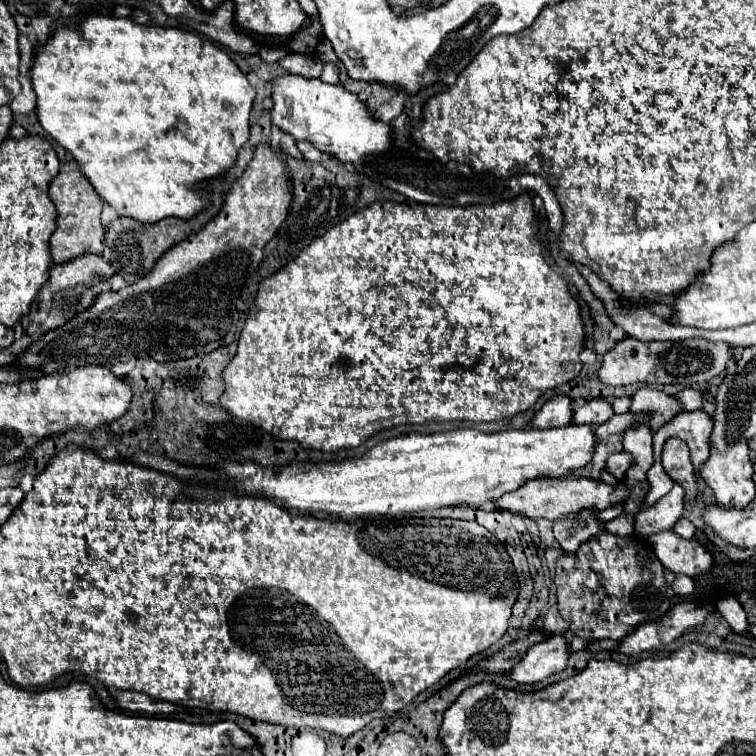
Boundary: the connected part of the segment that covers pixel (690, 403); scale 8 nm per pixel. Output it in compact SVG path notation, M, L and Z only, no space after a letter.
M684 389L684 391L680 391L680 393L672 395L672 397L682 405L684 413L702 407L702 391L700 389Z

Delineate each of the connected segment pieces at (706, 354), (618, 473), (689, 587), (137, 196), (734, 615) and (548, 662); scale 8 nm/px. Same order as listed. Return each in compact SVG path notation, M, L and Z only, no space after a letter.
M626 337L616 343L602 359L598 369L598 379L606 385L620 387L632 383L646 385L668 385L680 383L686 387L704 387L716 375L726 373L730 361L730 345L710 345L702 339L690 339L682 343L672 341L638 341L634 337Z
M620 451L620 453L610 455L608 461L606 461L606 465L608 465L608 471L610 471L616 479L622 479L622 477L626 475L626 471L634 465L634 457L632 457L630 453L626 453L626 451Z
M676 575L674 583L672 583L672 589L676 595L684 597L684 595L690 595L694 591L694 581L688 577L688 575Z
M88 15L80 23L80 31L72 27L60 27L56 29L50 39L44 45L36 47L34 53L34 65L30 67L30 79L34 93L38 97L36 101L36 117L42 125L42 129L64 149L68 151L76 163L80 165L86 179L92 183L96 193L110 203L118 215L122 217L134 217L138 221L156 223L166 217L182 217L190 219L198 211L202 211L208 205L206 195L196 195L194 187L202 181L214 179L224 175L230 167L234 167L234 161L238 157L238 149L248 141L248 117L254 101L254 87L248 83L248 79L240 73L236 63L226 55L224 49L218 49L210 39L200 37L194 31L184 31L176 27L144 27L138 25L130 18L115 18L112 15Z
M728 599L728 603L724 603L724 609L718 609L724 619L728 621L728 625L732 627L732 631L736 633L750 633L750 627L748 627L748 621L746 621L746 615L744 615L744 609L740 607L738 599Z
M552 635L528 649L510 677L518 683L536 683L552 673L564 671L570 659L570 645L564 635Z

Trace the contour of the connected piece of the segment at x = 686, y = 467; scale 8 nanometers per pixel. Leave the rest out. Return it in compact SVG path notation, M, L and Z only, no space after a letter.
M666 439L664 443L664 449L662 449L662 465L664 465L664 471L680 481L686 489L686 505L690 507L692 505L692 499L696 497L696 483L694 483L694 467L692 467L692 461L690 461L690 453L688 453L688 445L682 441L682 439Z

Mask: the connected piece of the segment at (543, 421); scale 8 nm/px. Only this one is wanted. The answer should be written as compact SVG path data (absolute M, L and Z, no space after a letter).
M556 395L542 405L542 409L534 415L532 427L536 429L554 429L572 423L572 399L566 395Z

